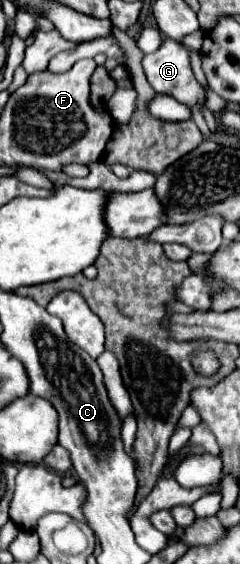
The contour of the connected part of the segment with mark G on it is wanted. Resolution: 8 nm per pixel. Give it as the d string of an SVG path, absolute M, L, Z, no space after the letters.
M166 39L164 45L160 45L160 49L156 53L144 55L142 67L144 67L144 73L146 73L148 83L154 87L156 93L164 93L164 95L174 97L176 101L180 101L182 105L186 105L190 111L196 105L200 109L204 109L204 105L206 105L206 89L196 81L194 71L190 67L190 59L186 57L182 43L176 43L172 39Z

